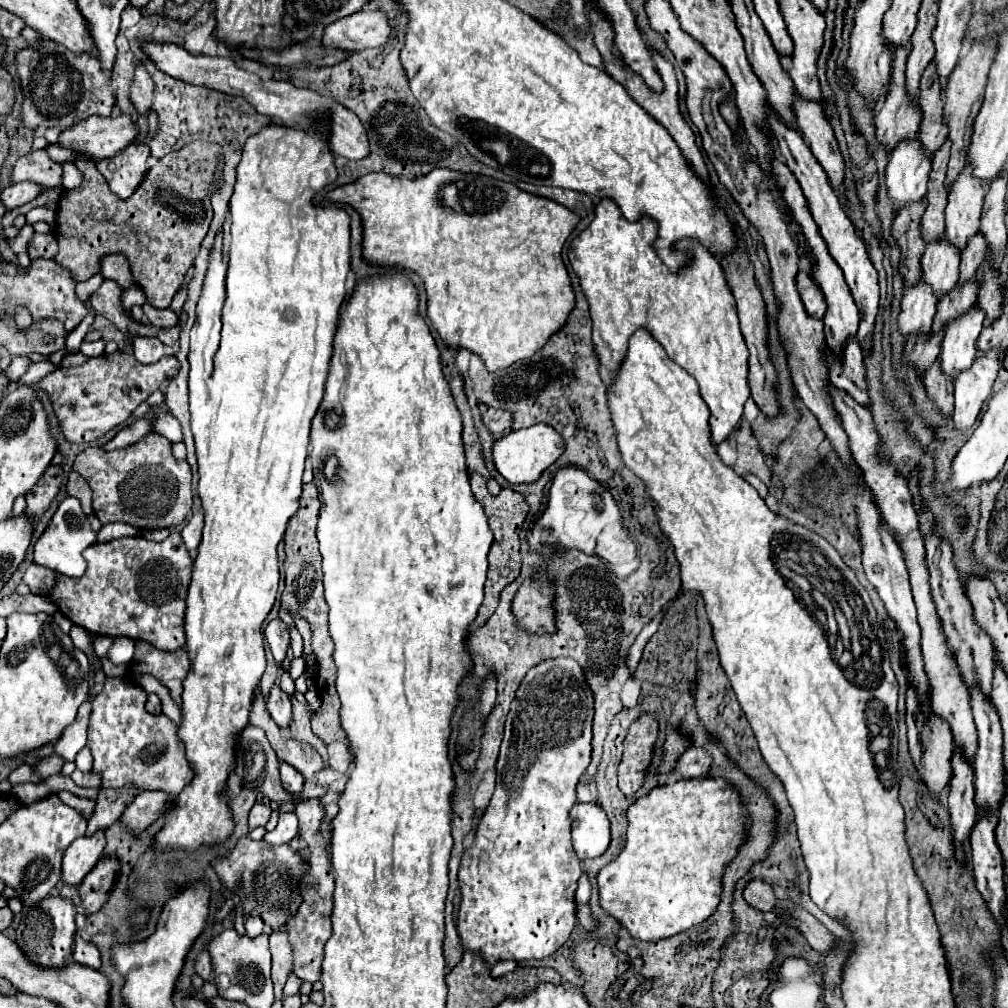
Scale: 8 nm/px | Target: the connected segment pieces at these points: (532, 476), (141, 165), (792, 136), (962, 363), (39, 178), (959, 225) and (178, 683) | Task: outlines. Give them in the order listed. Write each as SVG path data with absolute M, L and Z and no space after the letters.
M538 423L532 425L528 429L520 429L520 431L512 431L506 437L498 439L494 443L492 455L494 455L494 463L498 473L510 481L512 485L516 483L534 483L540 479L540 475L564 453L564 439L560 437L560 433L556 433L556 429Z
M130 143L116 157L96 161L98 171L106 177L110 189L120 197L130 197L150 169L150 149L144 143Z
M768 109L768 123L770 123L770 131L778 143L778 151L782 153L788 169L796 175L802 193L808 201L808 209L818 225L818 231L822 235L822 239L828 245L828 253L832 255L832 259L838 263L838 267L844 273L844 279L854 295L854 301L860 309L860 327L856 333L856 339L862 347L864 353L872 351L872 331L874 331L874 321L876 321L876 313L878 313L878 301L880 301L880 293L878 293L878 275L876 269L868 257L866 245L864 241L856 235L856 227L852 225L852 221L848 219L846 211L840 205L840 199L836 195L836 191L832 189L824 169L820 167L820 163L816 161L816 157L812 155L810 147L804 143L804 139L800 137L800 133L796 133L794 129L788 129L786 125L782 125L776 117L776 113L772 109Z
M972 305L968 313L962 313L954 321L948 323L948 331L942 343L942 369L952 377L964 369L968 369L978 353L976 341L982 331L984 311L978 305Z
M36 149L20 157L12 171L12 183L34 181L42 187L54 187L62 183L62 165L52 161L46 149Z
M964 165L956 185L952 185L946 207L946 235L962 251L966 241L978 233L982 203L986 195L986 185L980 185L972 177L972 165Z
M136 641L136 651L134 651L132 661L128 663L124 679L132 681L132 685L138 685L140 675L152 675L164 687L170 689L172 701L180 707L182 705L182 681L188 669L190 669L190 661L184 649L160 651L146 641Z

